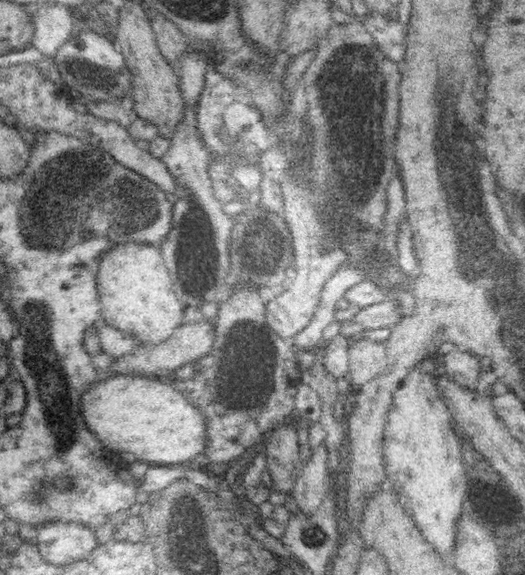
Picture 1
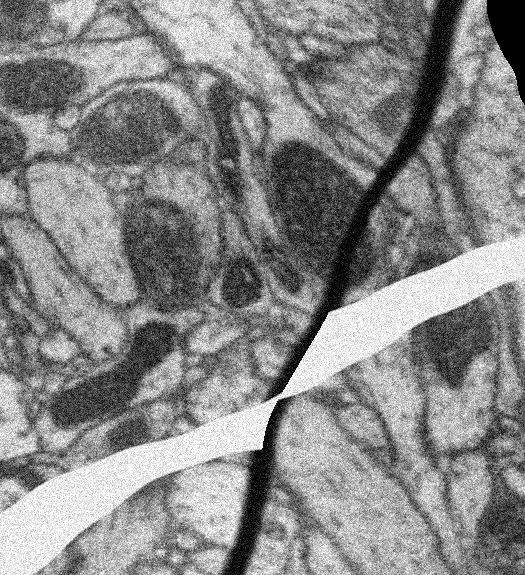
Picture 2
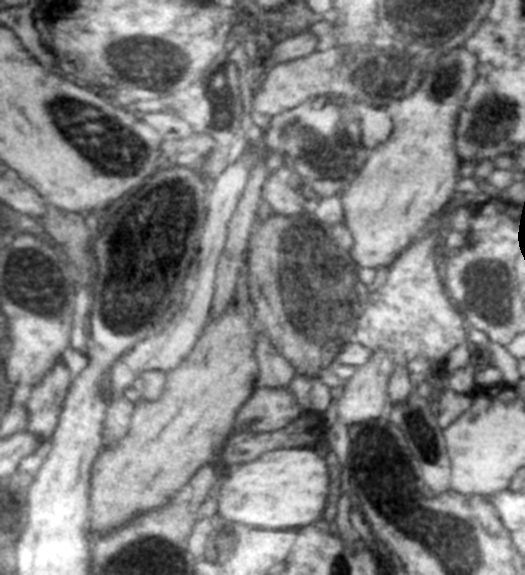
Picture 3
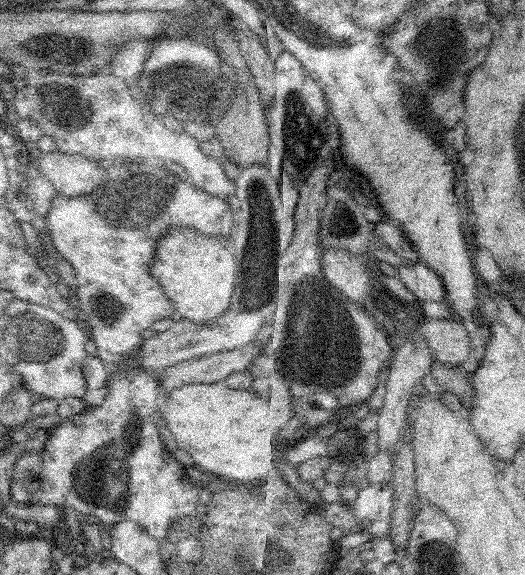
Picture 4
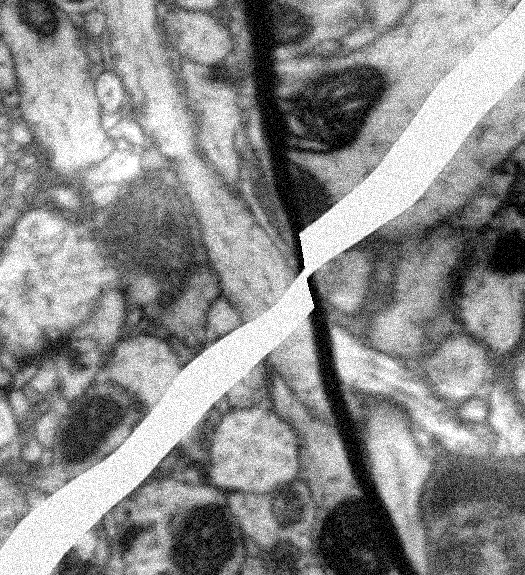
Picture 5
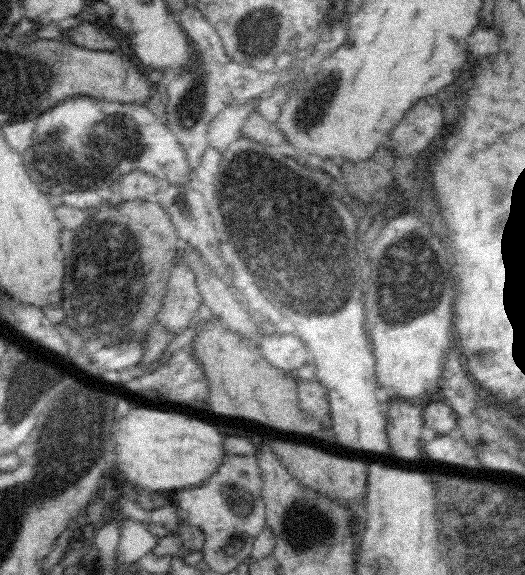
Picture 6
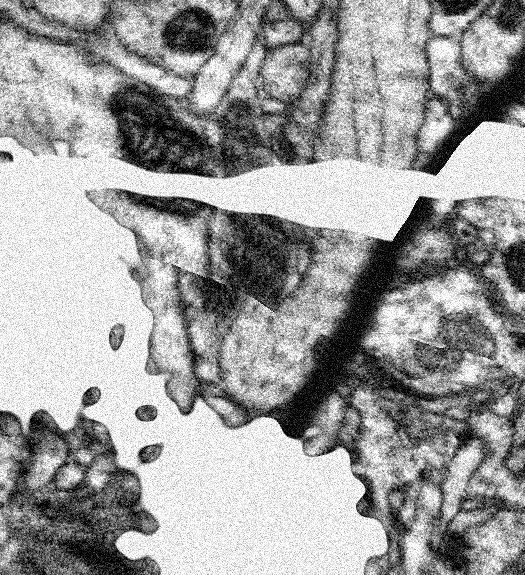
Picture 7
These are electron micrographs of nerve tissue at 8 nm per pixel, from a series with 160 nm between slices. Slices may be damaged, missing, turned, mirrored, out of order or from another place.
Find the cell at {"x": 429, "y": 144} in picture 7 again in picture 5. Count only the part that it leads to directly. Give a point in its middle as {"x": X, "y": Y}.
{"x": 109, "y": 87}

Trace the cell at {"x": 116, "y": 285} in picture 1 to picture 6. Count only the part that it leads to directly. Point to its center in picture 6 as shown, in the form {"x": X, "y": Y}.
{"x": 19, "y": 235}

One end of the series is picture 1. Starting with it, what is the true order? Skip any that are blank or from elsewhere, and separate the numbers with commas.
1, 4, 2, 6, 3, 5, 7

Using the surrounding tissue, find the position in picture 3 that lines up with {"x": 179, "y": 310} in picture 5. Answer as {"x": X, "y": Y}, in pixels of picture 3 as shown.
{"x": 326, "y": 379}

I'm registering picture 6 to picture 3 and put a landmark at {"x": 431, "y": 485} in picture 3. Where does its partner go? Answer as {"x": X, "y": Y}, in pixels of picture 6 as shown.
{"x": 11, "y": 464}

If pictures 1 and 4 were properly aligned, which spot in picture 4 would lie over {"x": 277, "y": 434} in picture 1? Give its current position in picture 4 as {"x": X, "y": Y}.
{"x": 357, "y": 398}

